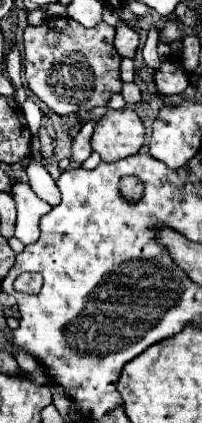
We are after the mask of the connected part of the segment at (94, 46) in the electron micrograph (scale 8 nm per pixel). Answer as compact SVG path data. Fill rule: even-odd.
M57 17L57 19L45 19L37 27L25 29L25 77L27 87L57 115L69 115L77 111L89 111L93 107L105 107L113 93L121 93L121 55L113 47L115 39L115 27L107 23L99 23L97 27L83 27L81 23L69 19L69 17Z

